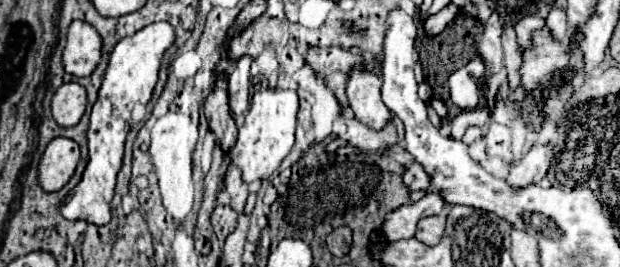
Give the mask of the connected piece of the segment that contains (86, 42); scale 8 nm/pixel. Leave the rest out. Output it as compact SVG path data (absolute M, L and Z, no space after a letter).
M74 20L68 28L68 42L62 52L64 70L76 78L90 76L100 62L100 36L98 32L80 20Z

